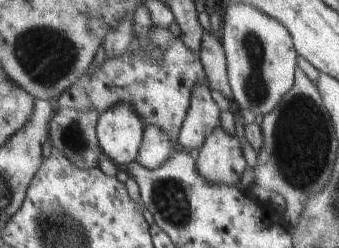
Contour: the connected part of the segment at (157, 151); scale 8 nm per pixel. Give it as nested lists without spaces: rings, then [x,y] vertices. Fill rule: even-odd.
[[[155,125],[147,127],[138,163],[146,169],[160,169],[175,153],[167,135]]]

